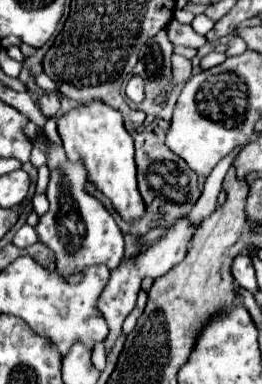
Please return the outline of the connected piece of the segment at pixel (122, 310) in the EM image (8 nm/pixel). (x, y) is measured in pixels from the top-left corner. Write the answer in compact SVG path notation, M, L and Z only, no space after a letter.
M187 219L183 221L177 221L175 225L171 225L167 229L167 233L155 241L153 245L149 245L147 249L143 249L141 253L133 255L133 257L125 257L123 263L119 263L119 267L115 267L115 271L111 271L111 277L109 277L109 283L105 285L101 297L99 297L99 311L103 313L107 325L109 325L109 335L105 339L105 353L109 355L115 341L119 339L121 335L121 325L125 321L125 317L135 309L135 301L137 301L137 291L141 289L141 283L145 277L159 277L159 275L165 275L171 267L175 267L187 253L187 245L191 241L191 235L193 235L193 227L189 225Z

